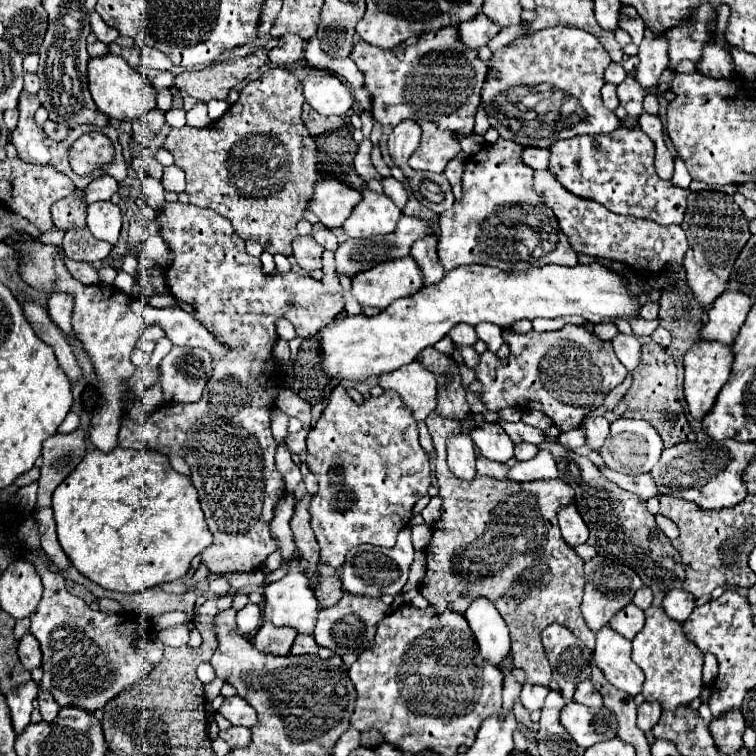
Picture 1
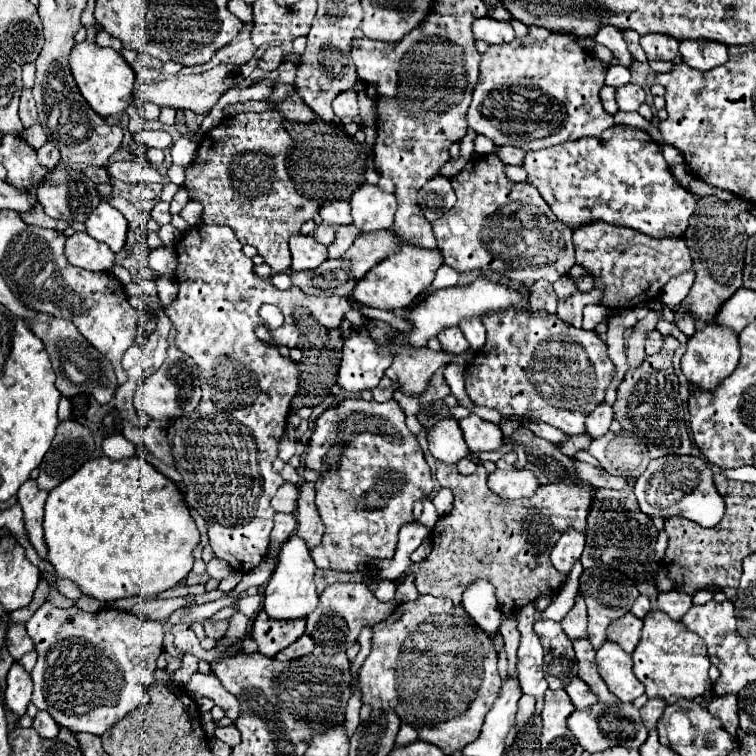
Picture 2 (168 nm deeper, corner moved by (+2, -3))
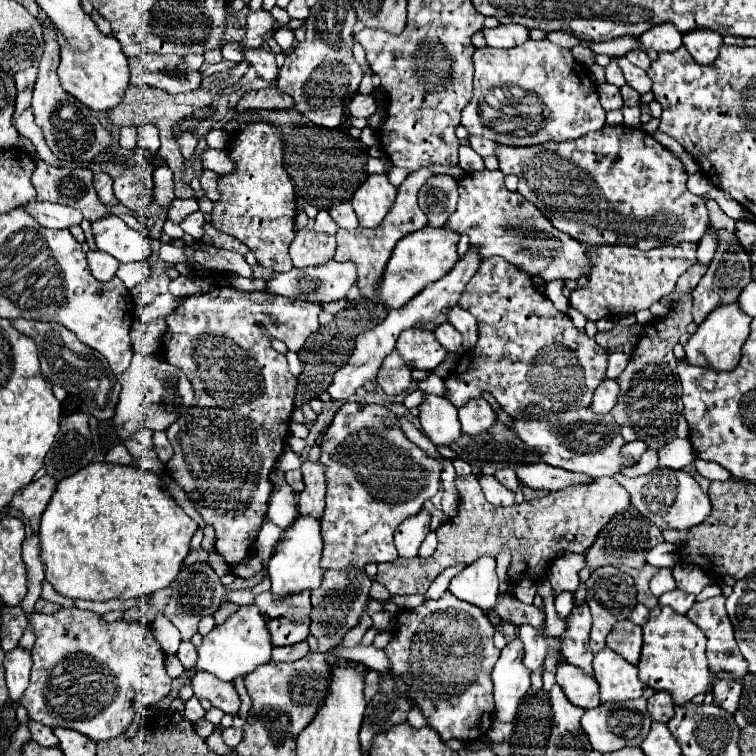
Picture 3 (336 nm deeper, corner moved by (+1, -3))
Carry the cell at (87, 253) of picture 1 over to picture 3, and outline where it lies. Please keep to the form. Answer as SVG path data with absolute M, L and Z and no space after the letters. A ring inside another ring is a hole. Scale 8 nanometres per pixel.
M93 250L93 252L87 252L87 260L89 260L89 268L91 268L91 274L99 280L99 282L107 282L115 276L117 272L117 266L119 262L115 258L111 258L107 252L101 252L101 250Z

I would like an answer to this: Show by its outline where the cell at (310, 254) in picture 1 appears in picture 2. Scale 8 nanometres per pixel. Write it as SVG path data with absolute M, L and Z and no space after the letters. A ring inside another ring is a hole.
M302 234L290 238L290 252L292 270L314 270L328 258L324 244L318 244L312 236Z

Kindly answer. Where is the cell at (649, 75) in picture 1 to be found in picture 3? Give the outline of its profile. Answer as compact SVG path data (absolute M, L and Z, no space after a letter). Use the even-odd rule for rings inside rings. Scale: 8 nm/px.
M657 24L639 36L639 40L645 48L653 48L657 52L673 52L681 46L681 32L673 24Z

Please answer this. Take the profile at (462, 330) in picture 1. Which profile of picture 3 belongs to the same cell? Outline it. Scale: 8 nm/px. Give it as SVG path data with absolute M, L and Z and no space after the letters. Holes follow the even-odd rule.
M439 324L439 328L435 328L435 336L437 340L443 344L443 348L451 354L459 354L463 350L461 346L461 334L451 326L451 324Z

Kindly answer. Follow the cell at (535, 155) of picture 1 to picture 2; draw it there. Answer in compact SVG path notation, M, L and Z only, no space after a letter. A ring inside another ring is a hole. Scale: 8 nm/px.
M502 146L502 148L496 148L500 152L500 158L506 162L506 164L512 164L512 166L522 166L522 156L526 152L522 152L522 148L516 148L516 146Z

